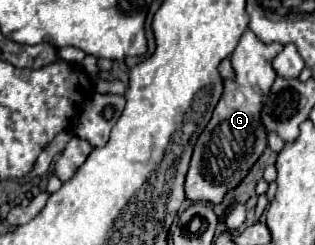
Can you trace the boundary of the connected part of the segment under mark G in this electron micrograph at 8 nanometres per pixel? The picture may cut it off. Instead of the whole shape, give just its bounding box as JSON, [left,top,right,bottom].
[186,30,284,204]

